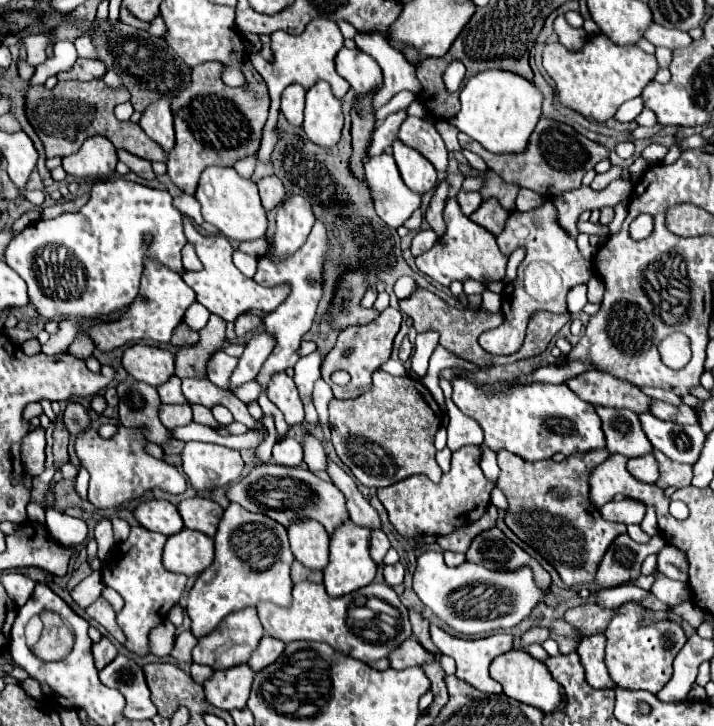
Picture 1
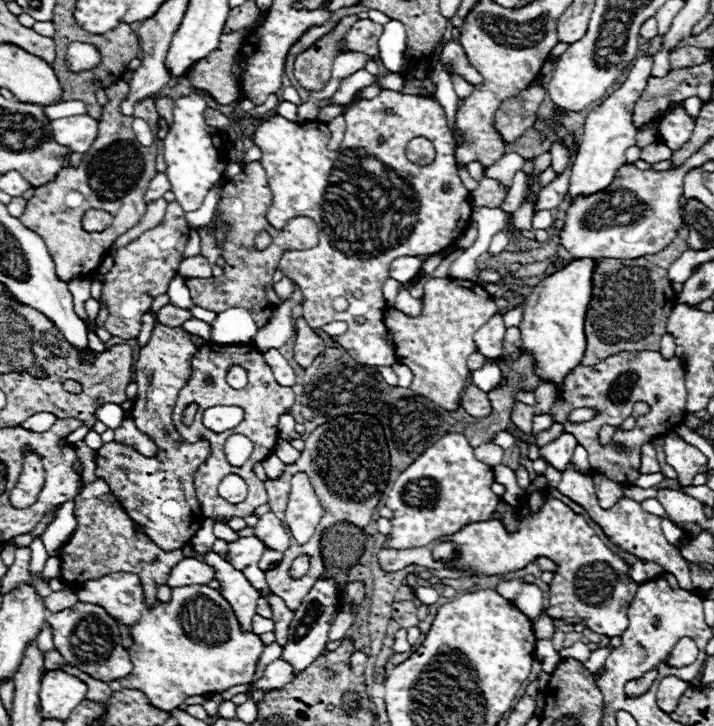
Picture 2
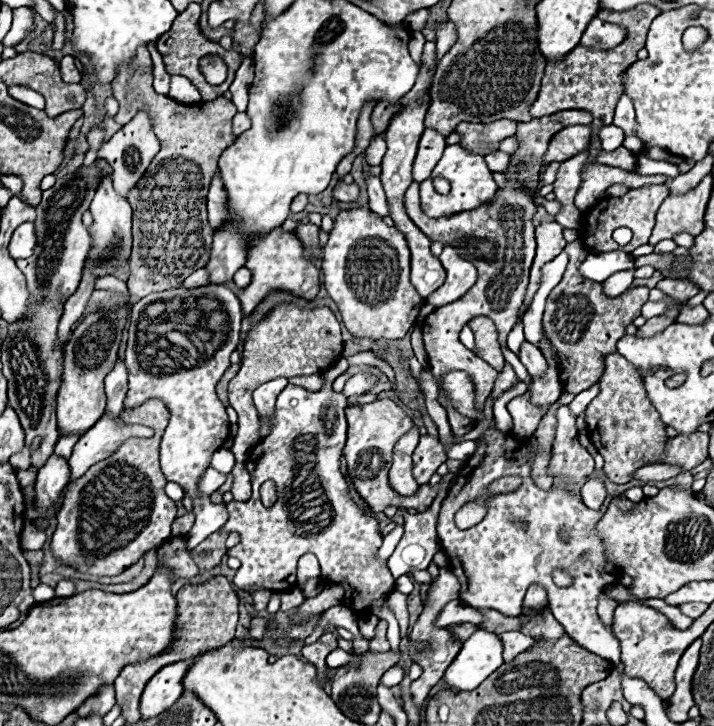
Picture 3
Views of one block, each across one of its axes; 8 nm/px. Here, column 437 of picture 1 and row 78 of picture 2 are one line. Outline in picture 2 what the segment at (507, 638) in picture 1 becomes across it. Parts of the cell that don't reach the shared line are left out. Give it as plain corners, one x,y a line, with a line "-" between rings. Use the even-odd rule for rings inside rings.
652,56
638,58
634,68
630,70
630,74
626,76
624,84
586,116
582,142
578,146
578,156
572,166
572,174
570,174
570,188
568,188
570,200
574,200
576,196
588,196
588,194
602,192
614,180
618,168
626,164
624,154
634,144
634,138
638,132
638,128
634,128
630,122
632,106
638,100
638,96
642,94
642,90
646,88
650,68
652,68

